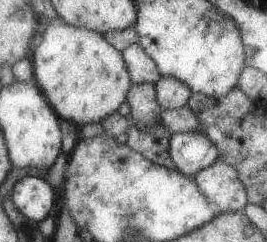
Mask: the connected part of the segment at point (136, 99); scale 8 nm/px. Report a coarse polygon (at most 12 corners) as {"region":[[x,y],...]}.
{"region":[[133,84],[131,120],[142,132],[162,123],[153,84]]}

